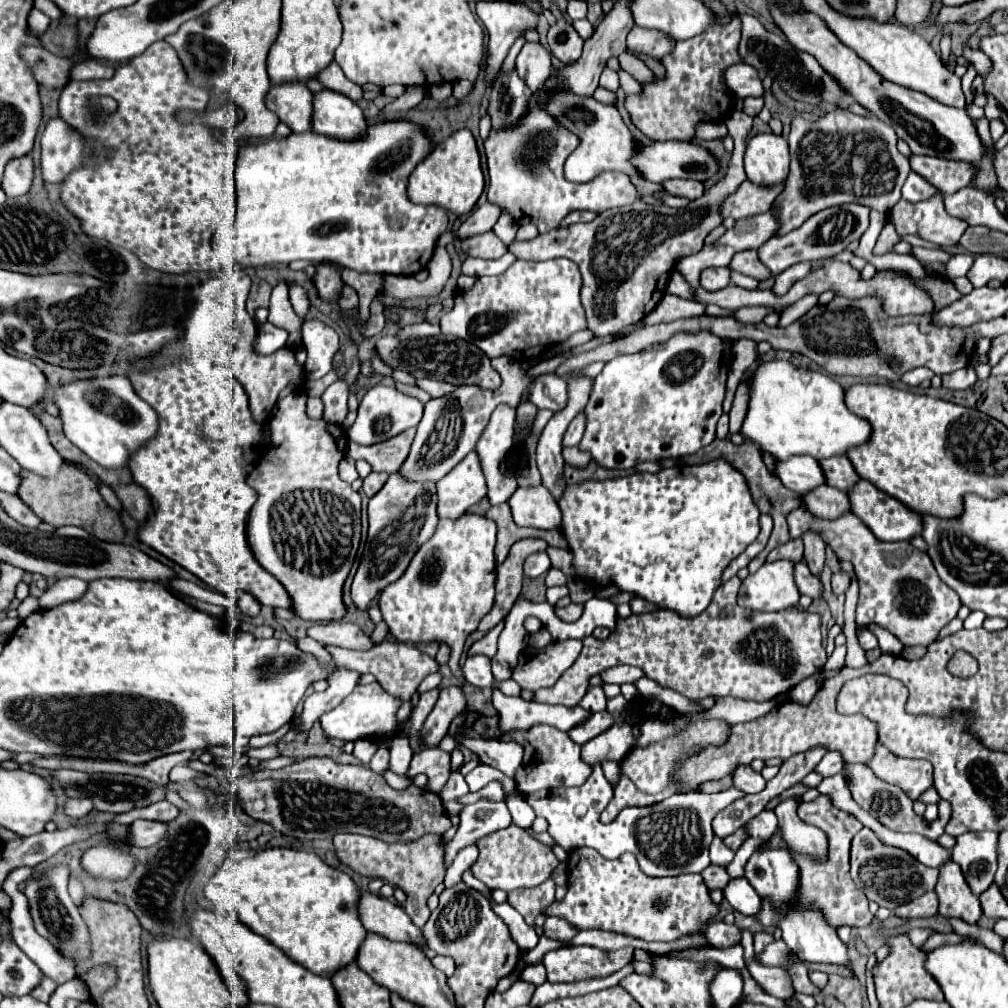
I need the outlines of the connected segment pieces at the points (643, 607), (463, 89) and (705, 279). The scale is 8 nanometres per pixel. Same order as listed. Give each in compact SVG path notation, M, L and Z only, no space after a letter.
M632 597L632 599L630 599L630 607L632 607L632 613L648 613L648 611L658 609L654 603L648 603L648 601L642 599L642 597Z
M454 81L452 83L452 95L456 99L464 99L470 91L472 91L472 83L470 81Z
M704 269L700 275L700 287L706 291L718 291L730 285L730 269Z

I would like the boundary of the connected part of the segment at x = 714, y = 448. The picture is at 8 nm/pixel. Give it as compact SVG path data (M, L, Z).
M716 439L716 441L712 441L708 447L696 451L694 455L682 457L680 463L682 463L682 465L700 465L700 463L708 463L708 461L714 461L714 459L720 459L720 457L726 459L734 469L738 469L738 471L746 477L746 483L748 483L748 487L750 487L752 499L754 499L754 503L758 505L758 509L760 509L760 511L768 511L768 513L774 517L774 529L772 529L772 535L770 535L770 539L768 539L768 545L766 545L764 551L762 551L760 555L756 555L756 557L750 561L750 565L748 565L750 573L754 573L758 567L764 565L766 555L768 555L774 547L778 547L778 545L782 545L782 543L786 543L786 541L790 539L790 537L788 537L788 525L786 525L786 513L802 505L802 503L800 503L800 495L796 495L794 491L786 489L786 487L780 483L780 479L776 479L776 475L772 475L772 473L768 471L766 463L764 463L764 459L762 459L760 449L758 449L754 443L748 443L748 441L744 441L742 445L734 445L730 439L724 439L724 441Z

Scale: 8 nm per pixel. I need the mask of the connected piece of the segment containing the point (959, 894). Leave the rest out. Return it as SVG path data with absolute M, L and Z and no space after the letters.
M954 861L948 867L940 869L936 893L940 899L940 915L956 917L970 925L976 925L980 921L982 911L978 895L972 893L960 867L956 867Z

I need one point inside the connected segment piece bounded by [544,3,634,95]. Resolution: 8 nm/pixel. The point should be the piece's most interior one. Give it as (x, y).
(609, 40)

